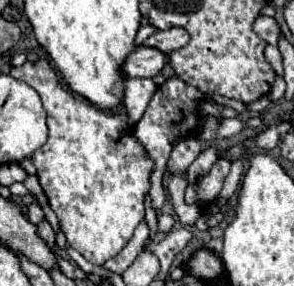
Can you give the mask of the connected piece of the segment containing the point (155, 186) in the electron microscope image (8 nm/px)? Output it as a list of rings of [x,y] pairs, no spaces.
[[[169,78],[163,86],[157,88],[155,96],[151,98],[143,118],[135,124],[133,128],[133,136],[137,138],[137,142],[141,142],[141,146],[145,148],[147,156],[153,160],[153,172],[151,172],[151,198],[153,198],[153,208],[161,208],[163,202],[165,202],[165,190],[163,190],[163,172],[165,172],[165,166],[167,166],[167,160],[169,160],[169,154],[171,154],[171,148],[175,144],[177,138],[181,136],[187,136],[189,132],[197,132],[199,128],[199,110],[197,110],[197,104],[205,100],[203,92],[185,84],[183,80],[179,78]]]

